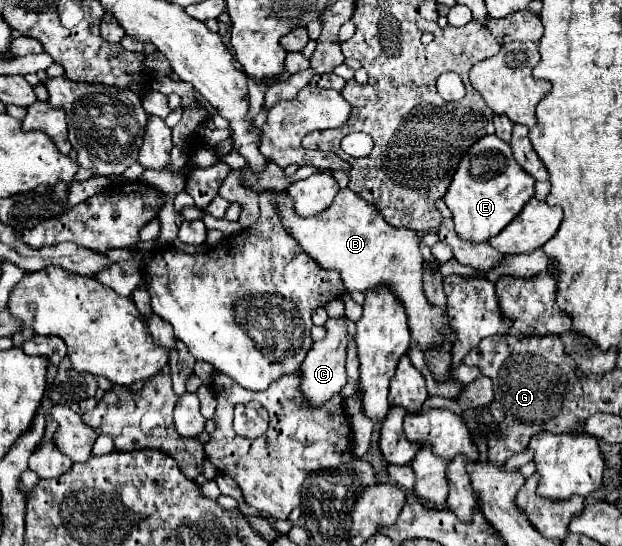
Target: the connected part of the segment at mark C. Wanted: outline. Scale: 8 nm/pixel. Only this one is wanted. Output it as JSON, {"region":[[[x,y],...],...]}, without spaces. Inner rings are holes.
{"region":[[[329,318],[325,328],[327,328],[327,338],[321,342],[313,342],[313,346],[309,348],[309,352],[301,364],[301,398],[309,406],[315,406],[315,408],[327,404],[347,384],[347,374],[345,374],[347,328],[345,328],[345,320]]]}

